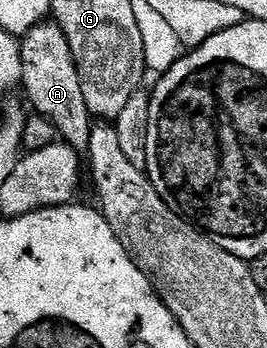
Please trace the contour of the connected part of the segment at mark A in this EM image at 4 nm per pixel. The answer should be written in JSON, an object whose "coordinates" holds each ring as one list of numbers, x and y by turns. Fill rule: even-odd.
{"coordinates":[[55,21,39,23,30,29,19,40,22,75,21,84,24,95,32,102,31,110,37,115,46,117,54,125,57,136,68,146,81,153,87,152,90,145,90,133,94,126,94,116,88,112,86,97,82,97,82,81,78,81,78,69,74,65,74,57,70,53,70,41,66,41,66,33]]}

